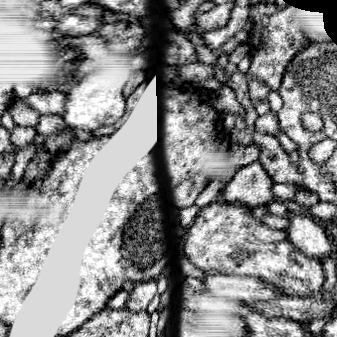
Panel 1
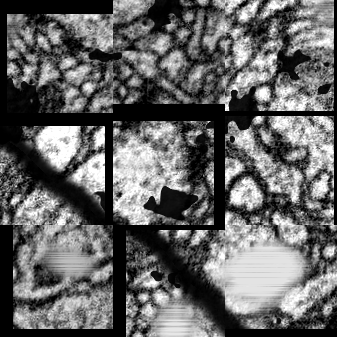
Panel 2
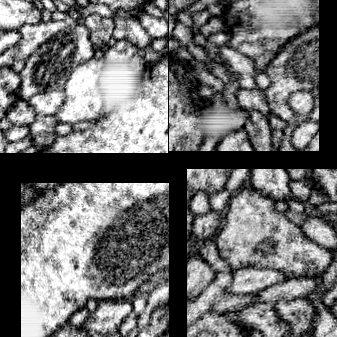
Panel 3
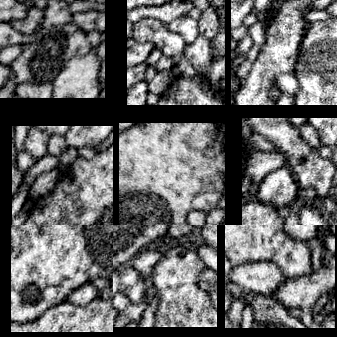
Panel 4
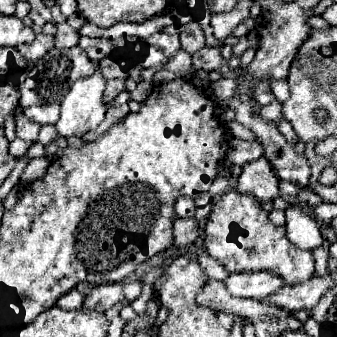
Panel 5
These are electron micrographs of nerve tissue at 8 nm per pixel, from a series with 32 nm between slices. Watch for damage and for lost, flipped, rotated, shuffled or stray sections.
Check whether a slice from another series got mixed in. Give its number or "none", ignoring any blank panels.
none

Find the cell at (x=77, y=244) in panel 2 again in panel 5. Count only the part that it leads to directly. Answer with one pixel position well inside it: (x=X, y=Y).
(x=103, y=208)

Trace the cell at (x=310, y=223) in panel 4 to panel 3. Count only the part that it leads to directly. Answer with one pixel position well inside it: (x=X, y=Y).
(x=319, y=230)

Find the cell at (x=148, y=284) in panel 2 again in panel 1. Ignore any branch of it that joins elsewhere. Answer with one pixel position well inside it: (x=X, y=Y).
(x=142, y=296)

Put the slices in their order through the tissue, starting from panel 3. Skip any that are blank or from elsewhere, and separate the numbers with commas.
3, 1, 5, 4, 2

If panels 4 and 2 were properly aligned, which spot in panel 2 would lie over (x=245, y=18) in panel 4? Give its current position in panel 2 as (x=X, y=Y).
(x=229, y=33)

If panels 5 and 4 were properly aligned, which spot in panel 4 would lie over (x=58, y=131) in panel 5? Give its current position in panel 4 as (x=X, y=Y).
(x=68, y=142)

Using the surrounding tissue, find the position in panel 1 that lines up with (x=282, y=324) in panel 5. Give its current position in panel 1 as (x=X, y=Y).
(x=291, y=335)

